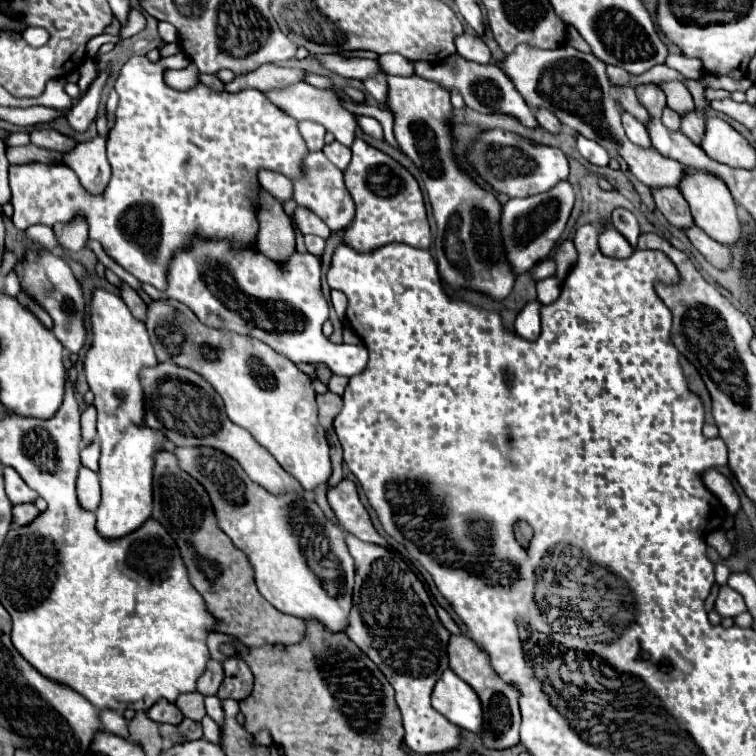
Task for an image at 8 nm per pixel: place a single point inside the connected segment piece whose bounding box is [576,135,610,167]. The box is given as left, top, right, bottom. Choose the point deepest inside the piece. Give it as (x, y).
(590, 150)

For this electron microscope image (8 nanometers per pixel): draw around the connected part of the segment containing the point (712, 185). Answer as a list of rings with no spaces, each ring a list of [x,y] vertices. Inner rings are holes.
[[[686,169],[686,177],[680,183],[680,191],[684,195],[684,199],[690,205],[694,223],[708,233],[714,241],[722,243],[722,245],[736,245],[736,241],[740,241],[740,219],[736,213],[736,203],[728,191],[728,187],[714,175],[706,173],[706,171],[696,171],[696,169]]]

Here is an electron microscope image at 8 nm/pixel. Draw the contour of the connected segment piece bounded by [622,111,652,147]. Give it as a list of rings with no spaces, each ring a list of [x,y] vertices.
[[[626,111],[622,113],[622,125],[624,125],[624,131],[626,131],[628,139],[630,139],[634,145],[640,145],[640,147],[652,147],[646,127],[644,127],[640,121],[636,121],[636,119],[634,119],[630,113],[626,113]]]

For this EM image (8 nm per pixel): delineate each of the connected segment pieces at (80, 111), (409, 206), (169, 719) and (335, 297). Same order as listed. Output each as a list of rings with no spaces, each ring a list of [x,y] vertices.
[[[100,69],[100,73],[96,75],[96,79],[88,87],[88,91],[78,101],[74,101],[74,105],[66,113],[68,123],[76,131],[86,131],[86,127],[96,119],[96,111],[98,111],[98,105],[100,105],[100,93],[102,93],[106,79],[108,79],[108,69]]]
[[[356,139],[352,145],[352,161],[344,171],[344,181],[356,203],[356,217],[344,235],[346,245],[360,251],[372,251],[380,245],[398,241],[418,249],[430,249],[432,233],[424,195],[418,181],[406,167],[366,141]]]
[[[160,699],[158,703],[154,703],[148,709],[148,717],[158,721],[158,723],[174,723],[174,725],[178,725],[184,719],[182,711],[174,703],[168,703],[164,699]]]
[[[332,291],[332,305],[336,309],[336,315],[338,319],[344,319],[344,313],[346,313],[346,305],[348,305],[348,299],[342,291]]]

